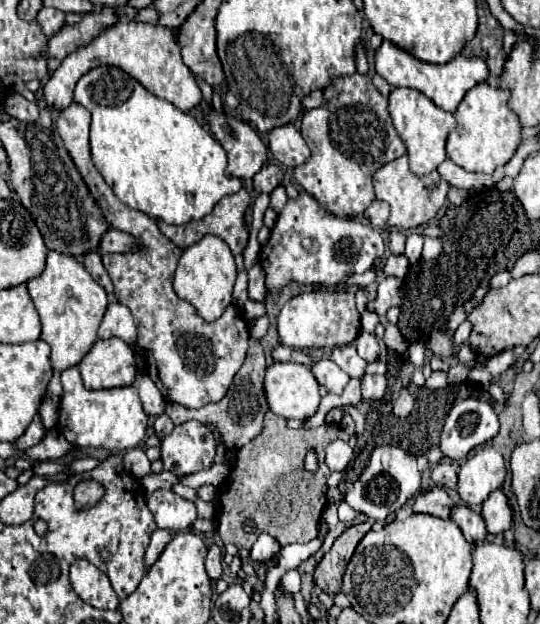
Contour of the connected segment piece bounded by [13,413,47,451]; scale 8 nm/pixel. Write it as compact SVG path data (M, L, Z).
M39 413L33 417L33 421L31 421L31 425L27 427L27 431L13 443L15 445L15 449L19 449L19 451L25 451L25 449L29 449L29 447L33 447L35 443L39 443L43 437L45 437L45 427L43 427L43 421L41 421L41 417L39 417Z

